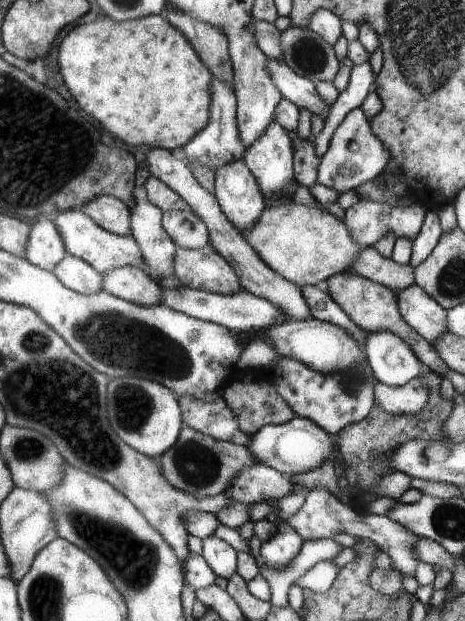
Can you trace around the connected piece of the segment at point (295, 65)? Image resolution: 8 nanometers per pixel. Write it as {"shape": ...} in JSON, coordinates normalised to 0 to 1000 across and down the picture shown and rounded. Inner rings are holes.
{"shape":[[[626,42],[602,53],[602,77],[615,103],[671,132],[714,132],[731,113],[727,89],[692,58],[667,45]]]}

